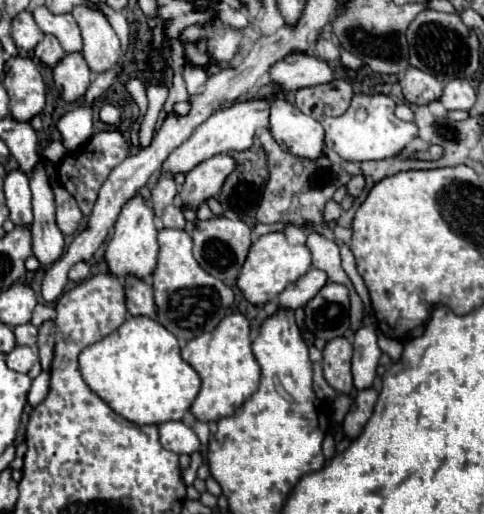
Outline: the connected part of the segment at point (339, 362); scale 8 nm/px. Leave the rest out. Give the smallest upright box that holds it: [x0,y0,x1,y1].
[324,338,354,394]

